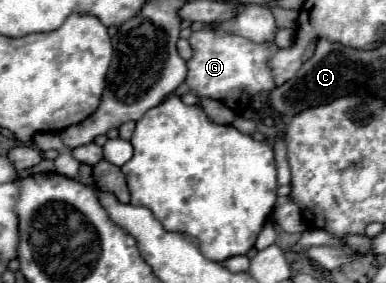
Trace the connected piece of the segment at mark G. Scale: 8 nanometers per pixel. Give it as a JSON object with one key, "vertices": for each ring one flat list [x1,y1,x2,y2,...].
{"vertices":[[207,23,205,29,193,31,187,39,193,57,187,61,187,79,189,91,201,99,217,99,233,111,247,107,255,95,271,93,275,89,273,73,269,67,271,57,279,51,275,41,271,43,253,43,241,35,221,29,221,23]]}

